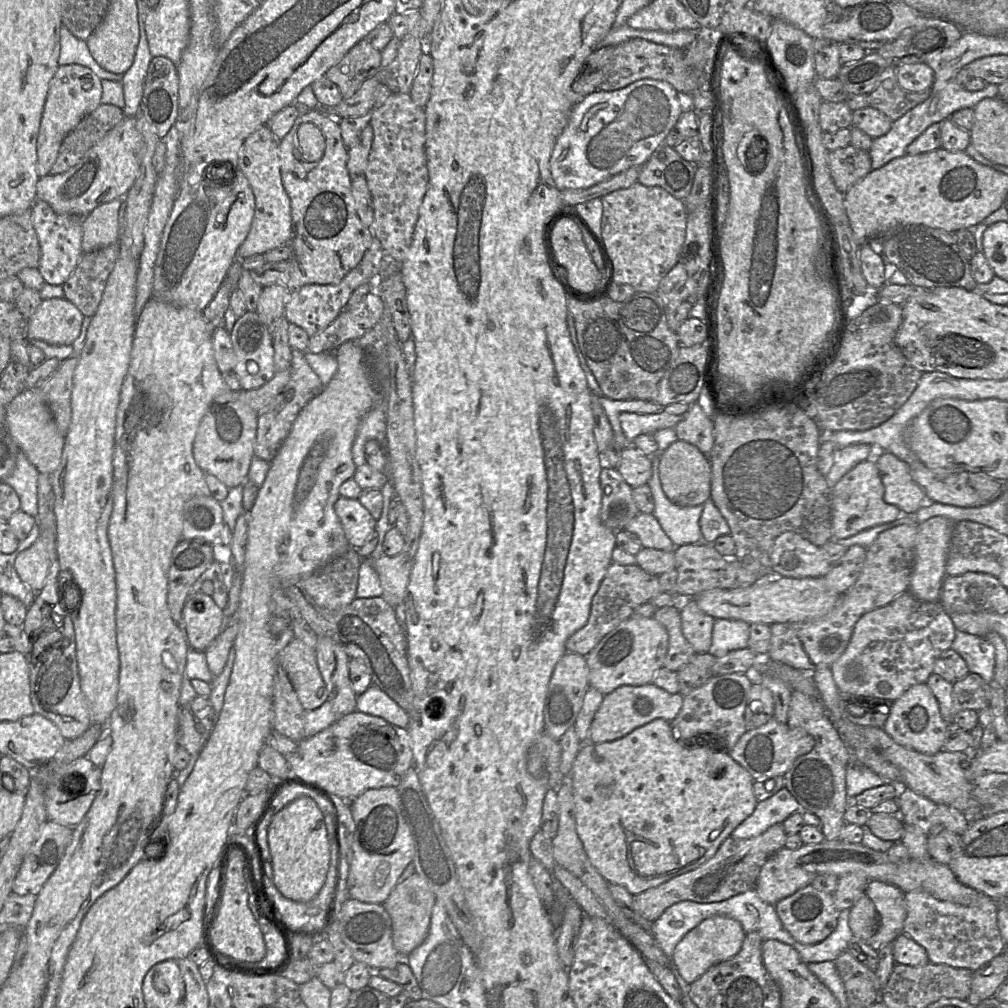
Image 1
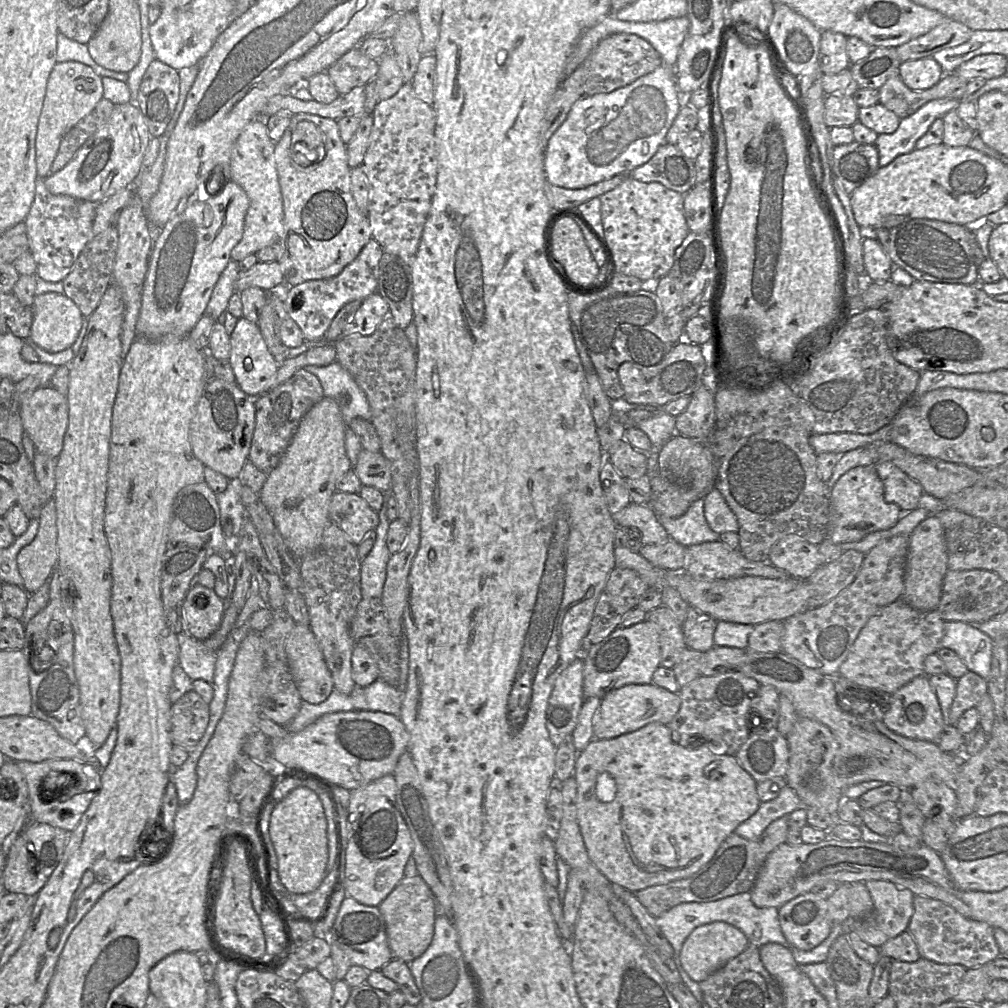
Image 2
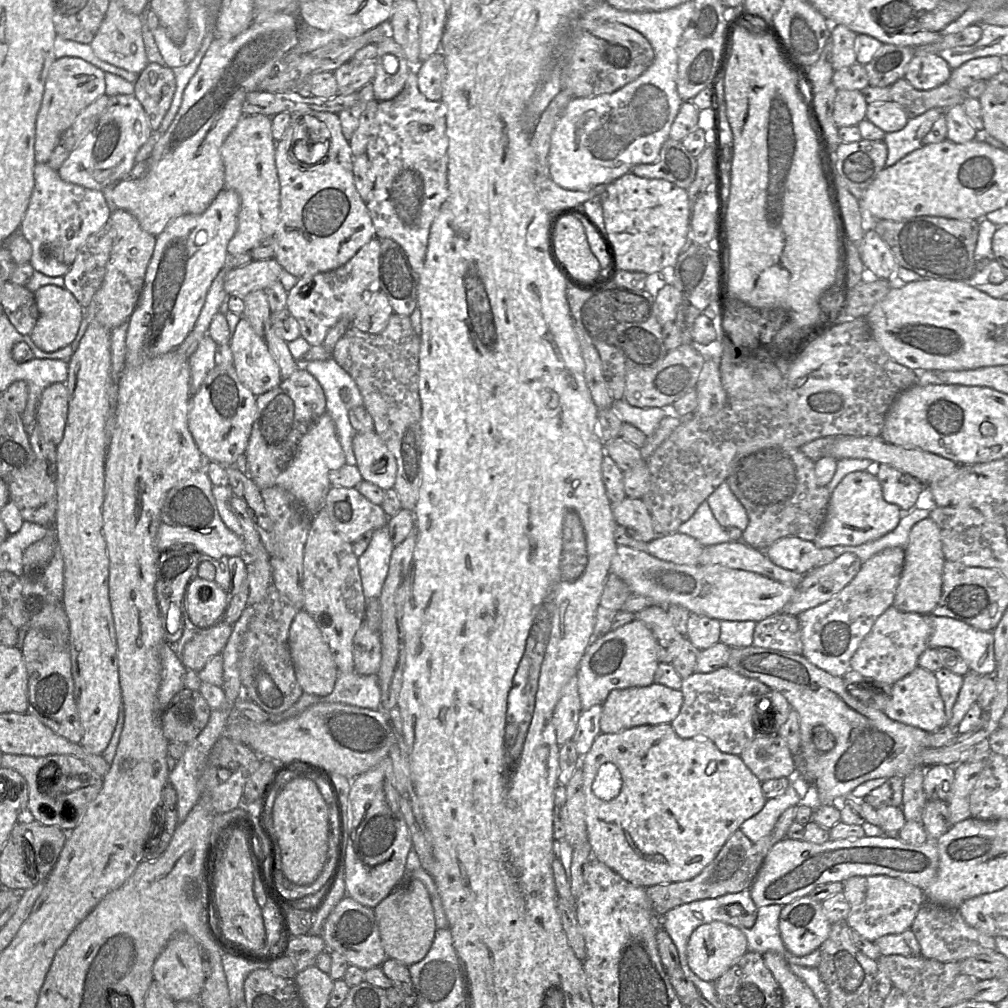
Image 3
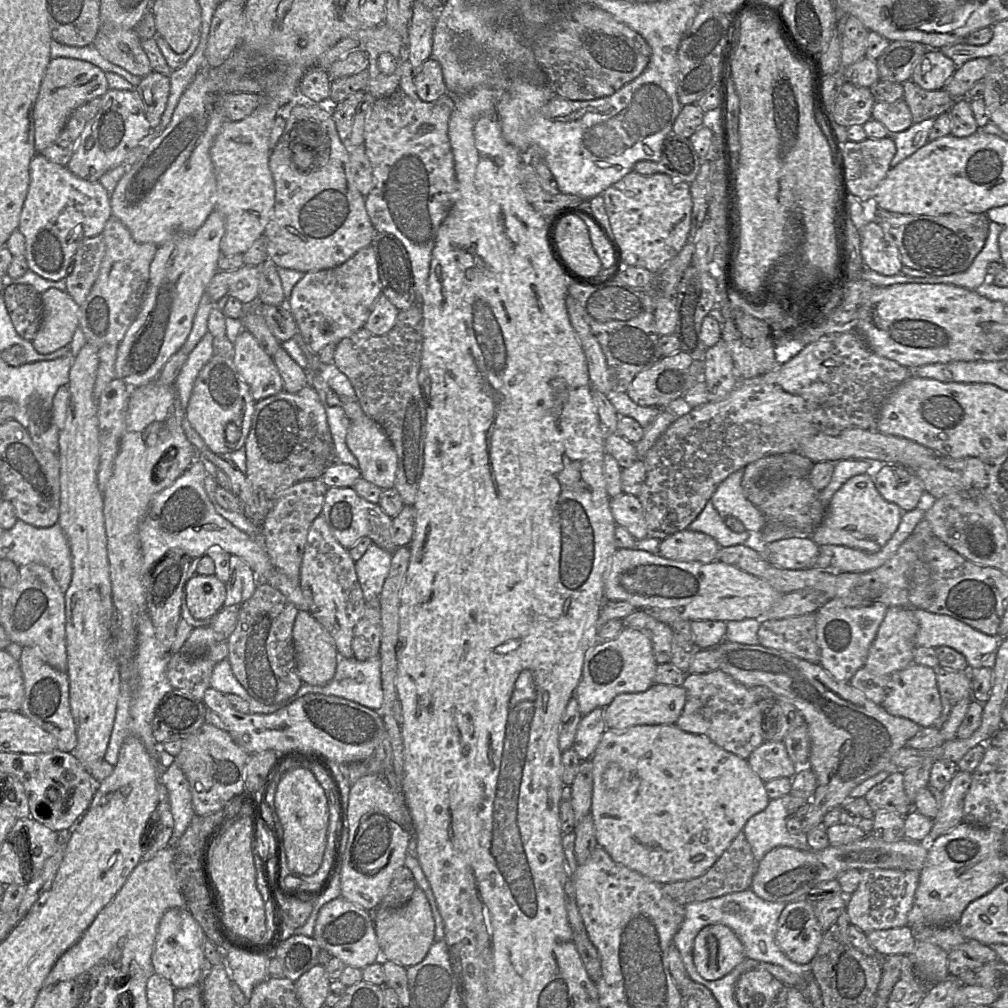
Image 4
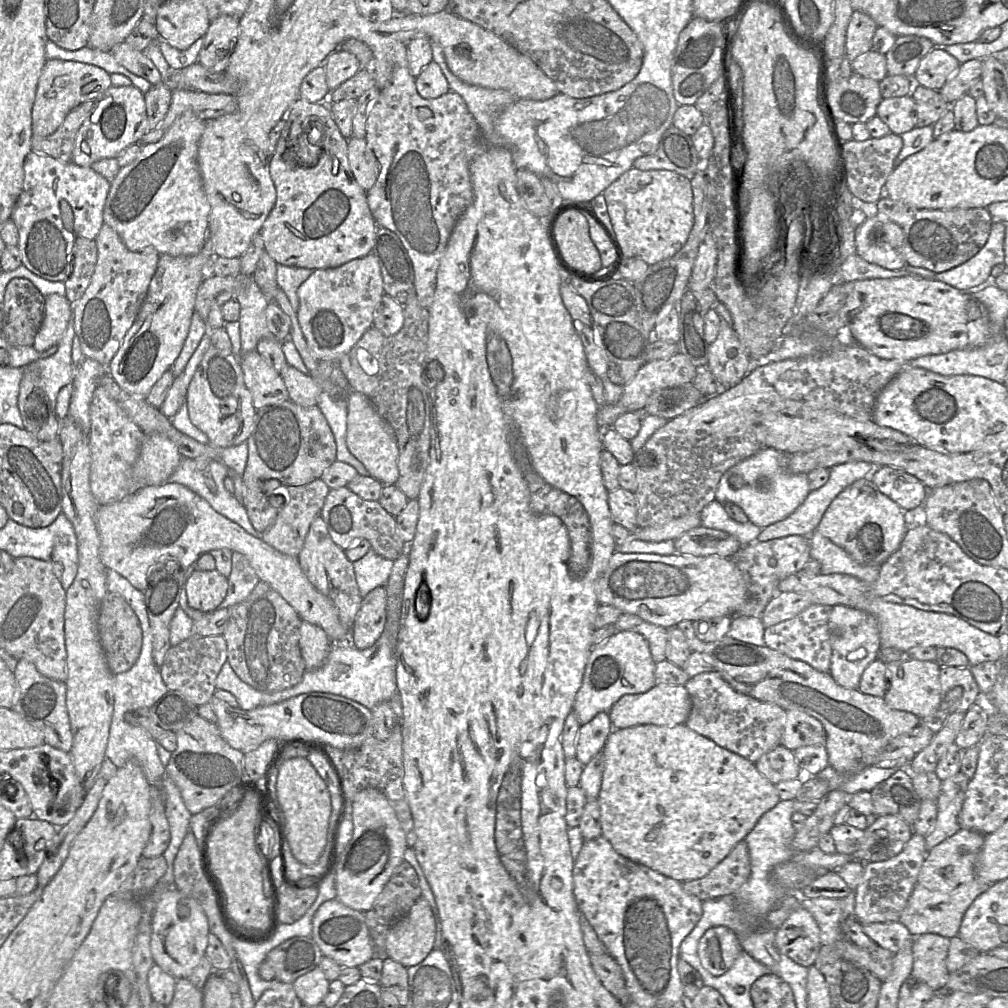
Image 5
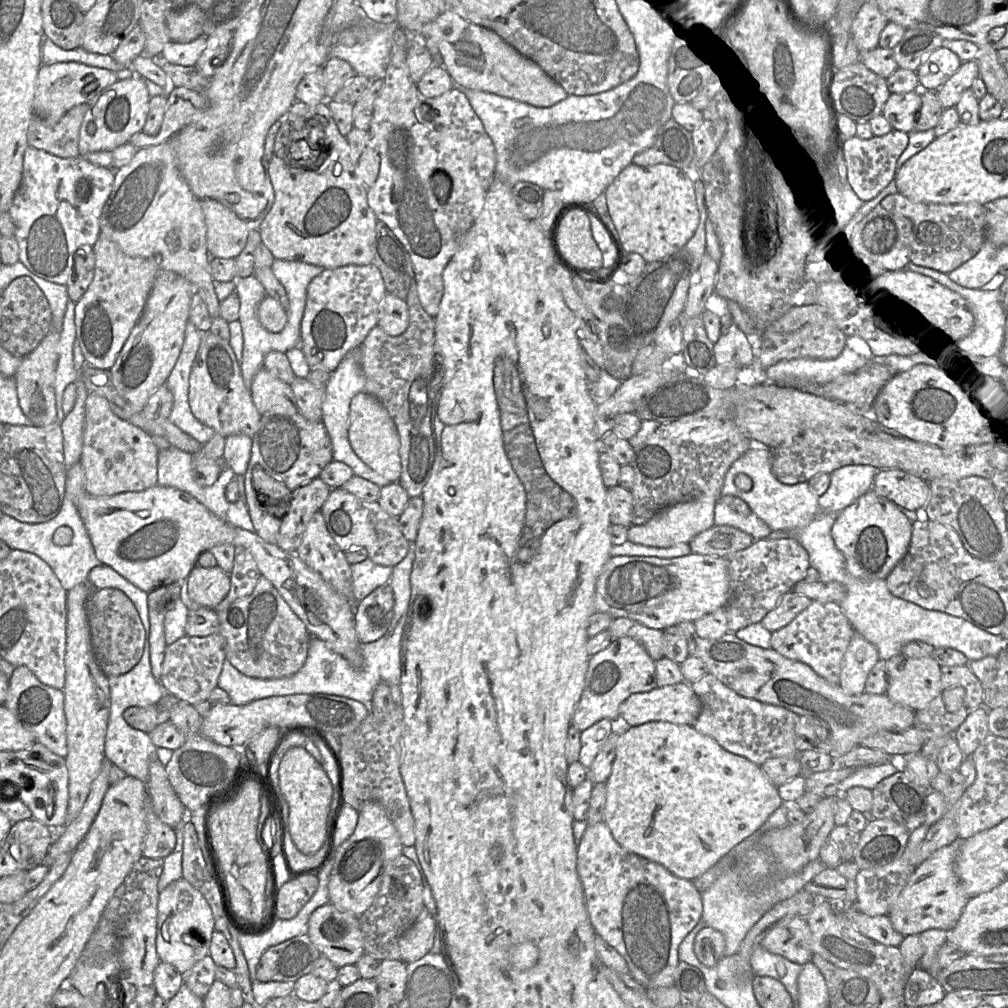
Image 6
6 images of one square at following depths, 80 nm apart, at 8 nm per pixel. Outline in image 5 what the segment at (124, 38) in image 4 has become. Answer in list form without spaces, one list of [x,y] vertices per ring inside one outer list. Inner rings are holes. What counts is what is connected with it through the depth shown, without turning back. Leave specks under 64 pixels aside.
[[[125,41],[111,49],[117,63],[127,68],[130,72],[148,80],[152,85],[163,81],[159,70],[143,51],[132,48]]]

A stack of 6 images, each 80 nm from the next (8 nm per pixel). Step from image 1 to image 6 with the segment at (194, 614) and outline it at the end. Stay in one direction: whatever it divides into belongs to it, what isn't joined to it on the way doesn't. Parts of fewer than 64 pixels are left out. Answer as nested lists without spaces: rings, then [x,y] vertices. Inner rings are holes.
[[[196,565],[185,582],[190,599],[211,610],[226,597],[230,589],[230,576],[218,565],[209,568]]]

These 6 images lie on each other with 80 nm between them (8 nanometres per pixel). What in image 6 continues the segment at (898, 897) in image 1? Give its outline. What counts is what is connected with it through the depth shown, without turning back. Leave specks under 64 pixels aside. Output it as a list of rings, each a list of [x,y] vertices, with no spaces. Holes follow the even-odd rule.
[[[923,824],[910,832],[904,853],[896,861],[884,866],[862,869],[856,877],[858,911],[868,916],[888,915],[892,905],[914,872],[914,855],[919,850],[930,826]]]

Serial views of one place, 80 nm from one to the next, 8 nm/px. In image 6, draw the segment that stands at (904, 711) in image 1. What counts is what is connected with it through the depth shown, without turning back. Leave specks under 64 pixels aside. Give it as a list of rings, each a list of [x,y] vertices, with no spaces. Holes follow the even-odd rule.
[[[902,653],[887,660],[887,696],[913,711],[924,709],[937,696],[941,666],[932,656],[911,658]]]

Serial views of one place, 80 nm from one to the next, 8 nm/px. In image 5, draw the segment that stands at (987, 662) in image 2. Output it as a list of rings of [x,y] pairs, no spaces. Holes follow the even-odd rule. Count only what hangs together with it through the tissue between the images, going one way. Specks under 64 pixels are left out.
[[[872,598],[868,607],[861,608],[873,614],[879,624],[881,647],[907,652],[915,646],[946,647],[959,650],[967,657],[970,666],[986,661],[1006,659],[1006,643],[951,614],[924,611],[909,605]]]

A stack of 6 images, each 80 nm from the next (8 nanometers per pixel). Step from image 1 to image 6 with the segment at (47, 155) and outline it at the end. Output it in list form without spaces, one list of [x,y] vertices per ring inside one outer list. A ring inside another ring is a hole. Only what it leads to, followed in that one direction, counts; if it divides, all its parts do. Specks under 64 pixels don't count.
[[[79,62],[42,65],[39,69],[33,100],[34,114],[49,125],[54,125],[71,108],[83,103],[92,104],[104,89],[117,80],[116,72]]]

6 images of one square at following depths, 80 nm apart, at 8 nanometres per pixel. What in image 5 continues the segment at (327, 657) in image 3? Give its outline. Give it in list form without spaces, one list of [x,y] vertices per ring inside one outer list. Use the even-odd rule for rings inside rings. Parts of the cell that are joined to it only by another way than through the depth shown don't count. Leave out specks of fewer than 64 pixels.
[[[301,621],[299,647],[306,671],[318,669],[324,664],[332,644],[321,627]]]

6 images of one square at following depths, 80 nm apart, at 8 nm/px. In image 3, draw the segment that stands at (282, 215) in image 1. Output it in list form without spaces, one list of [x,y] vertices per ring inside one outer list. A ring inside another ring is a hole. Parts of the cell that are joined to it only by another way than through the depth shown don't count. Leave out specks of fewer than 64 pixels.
[[[243,116],[220,150],[225,170],[225,188],[234,190],[240,197],[237,230],[227,246],[229,257],[250,252],[264,239],[273,237],[278,226],[280,183],[275,165],[276,142],[271,126],[272,118],[269,116]]]

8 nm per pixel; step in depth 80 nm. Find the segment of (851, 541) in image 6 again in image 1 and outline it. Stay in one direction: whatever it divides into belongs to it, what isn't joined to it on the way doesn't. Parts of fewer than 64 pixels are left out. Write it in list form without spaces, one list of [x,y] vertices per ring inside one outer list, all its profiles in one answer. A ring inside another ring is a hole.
[[[874,460],[858,463],[831,489],[832,538],[844,539],[869,528],[895,521],[900,509],[884,501],[885,488]]]

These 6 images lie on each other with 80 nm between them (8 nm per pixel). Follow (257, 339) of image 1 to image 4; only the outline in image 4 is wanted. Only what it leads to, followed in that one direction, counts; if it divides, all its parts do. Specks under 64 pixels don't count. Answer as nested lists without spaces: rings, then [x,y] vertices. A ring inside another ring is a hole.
[[[246,329],[237,335],[234,348],[234,365],[250,389],[255,402],[284,390],[278,369],[272,359]]]

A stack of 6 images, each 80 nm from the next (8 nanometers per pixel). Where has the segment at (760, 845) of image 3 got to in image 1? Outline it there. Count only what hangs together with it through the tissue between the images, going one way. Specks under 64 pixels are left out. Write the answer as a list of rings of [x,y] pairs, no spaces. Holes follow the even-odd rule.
[[[782,823],[775,824],[758,837],[736,839],[728,837],[717,853],[706,863],[687,873],[647,889],[633,896],[636,911],[646,920],[654,922],[673,904],[681,901],[714,903],[727,900],[748,890],[755,890],[760,871],[768,858],[785,847],[787,834]]]

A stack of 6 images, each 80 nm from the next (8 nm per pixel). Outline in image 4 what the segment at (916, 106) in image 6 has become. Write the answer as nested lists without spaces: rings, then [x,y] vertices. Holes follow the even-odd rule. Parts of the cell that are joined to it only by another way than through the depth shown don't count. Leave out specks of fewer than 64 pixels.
[[[903,98],[894,102],[876,101],[872,107],[872,118],[882,123],[890,133],[904,131],[914,123]]]

